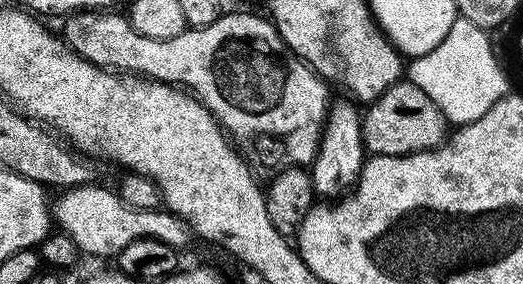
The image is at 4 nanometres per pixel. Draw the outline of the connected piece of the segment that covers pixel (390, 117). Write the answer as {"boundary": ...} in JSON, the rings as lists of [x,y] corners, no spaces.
{"boundary":[[[409,79],[388,87],[384,95],[369,102],[367,109],[370,110],[365,110],[362,118],[362,144],[366,146],[367,154],[375,157],[403,157],[434,149],[448,136],[448,122],[440,107],[436,107],[436,103]]]}

